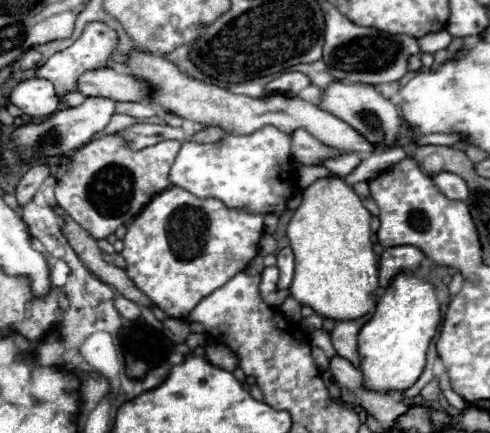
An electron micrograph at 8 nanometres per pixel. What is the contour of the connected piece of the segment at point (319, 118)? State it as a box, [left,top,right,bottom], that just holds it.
[128,50,374,152]

